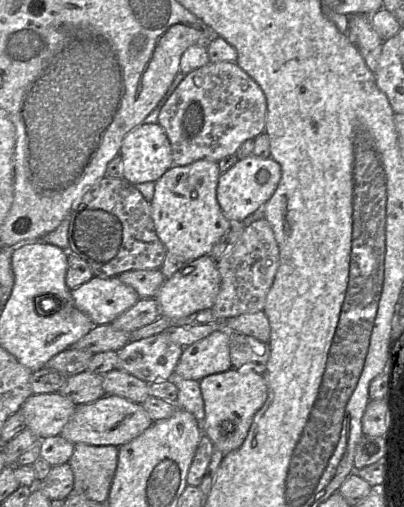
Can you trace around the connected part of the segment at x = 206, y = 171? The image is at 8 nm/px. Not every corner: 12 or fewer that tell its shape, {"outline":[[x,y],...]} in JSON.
{"outline":[[217,162],[173,165],[150,202],[167,252],[209,255],[231,222]]}

